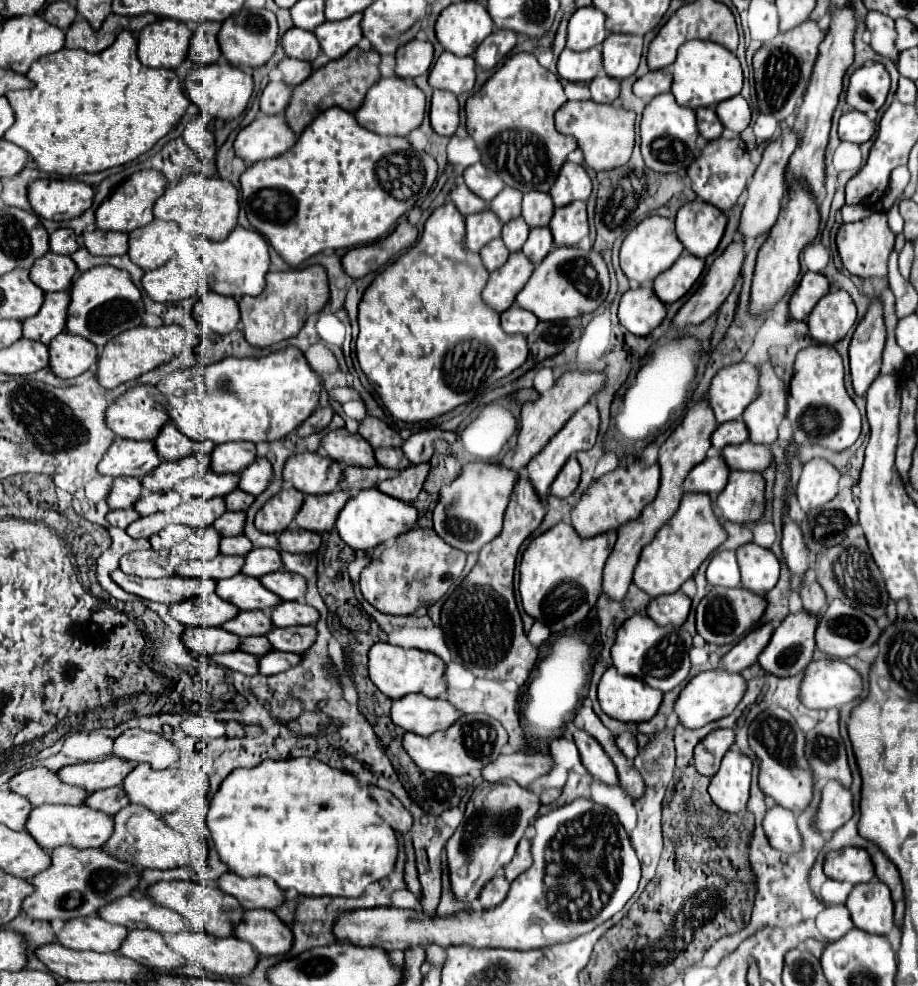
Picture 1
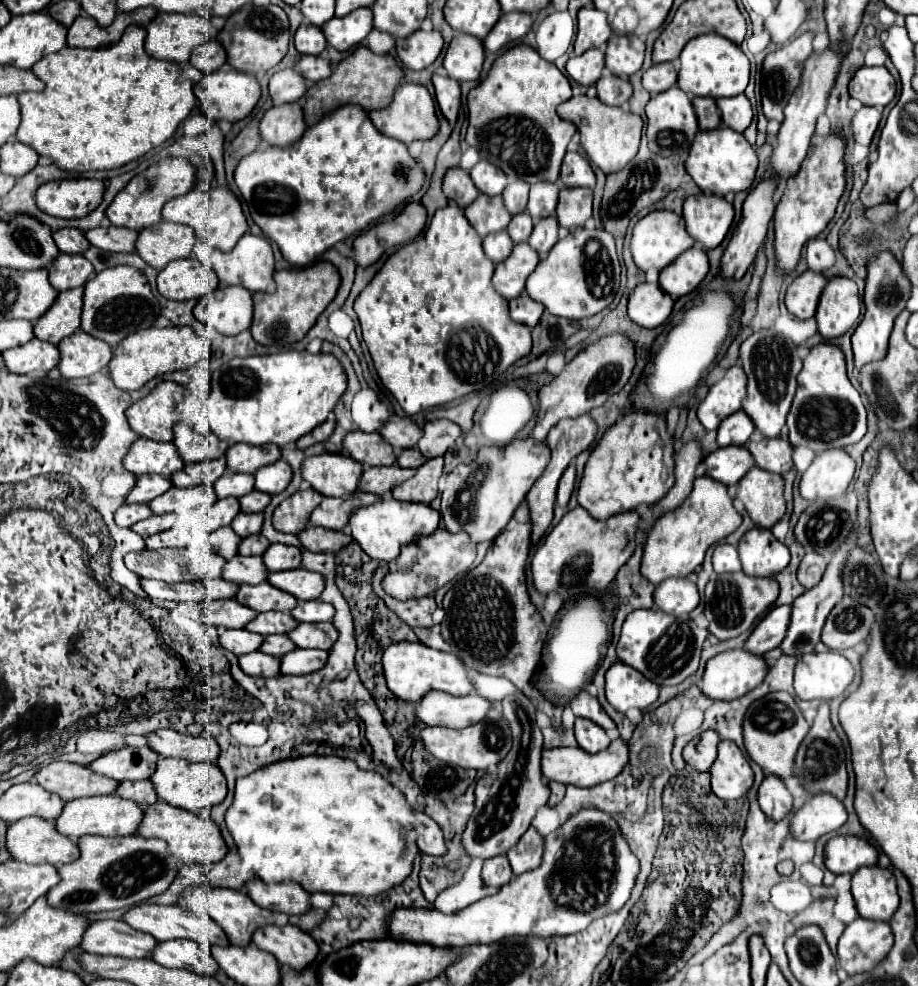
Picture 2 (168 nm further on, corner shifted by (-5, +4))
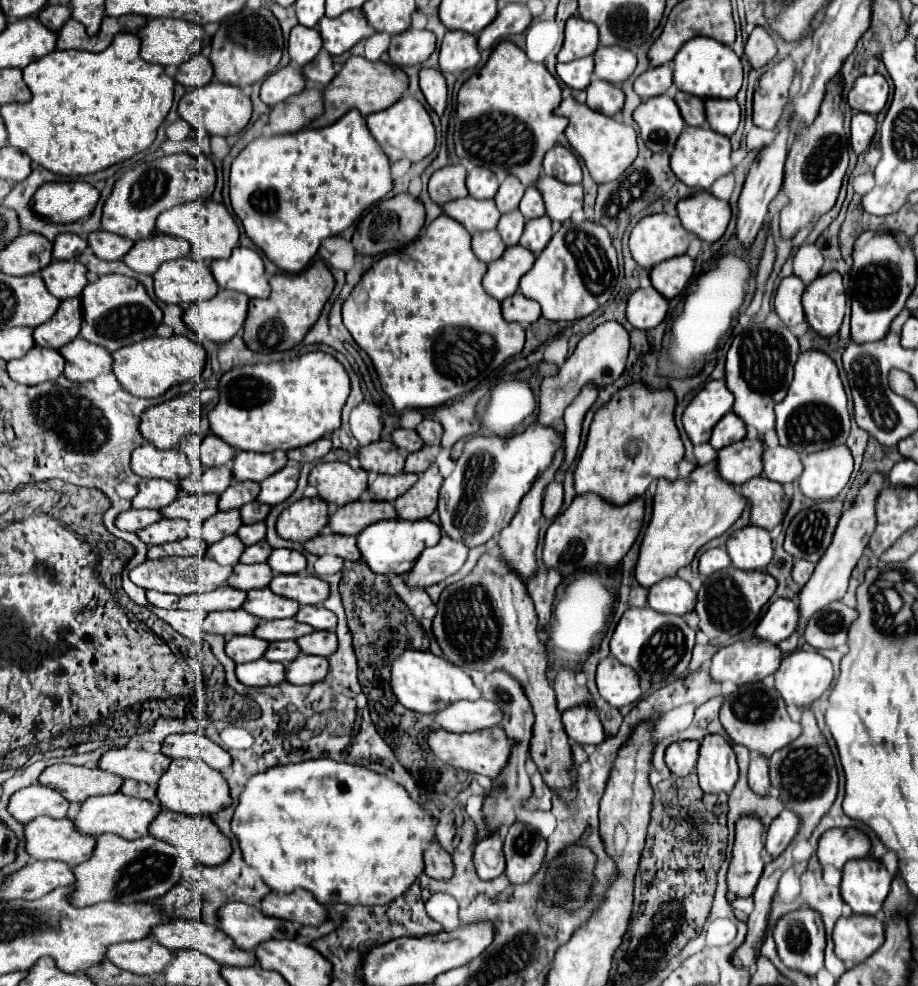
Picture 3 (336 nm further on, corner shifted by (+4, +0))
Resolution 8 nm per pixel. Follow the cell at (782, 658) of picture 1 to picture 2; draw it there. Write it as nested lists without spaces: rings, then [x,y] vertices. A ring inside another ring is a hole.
[[[841,544],[839,550],[835,552],[833,560],[829,562],[827,566],[827,572],[823,574],[823,580],[807,590],[805,594],[801,594],[795,602],[793,602],[793,612],[791,612],[791,622],[789,622],[789,628],[787,628],[787,634],[781,642],[781,652],[787,654],[787,656],[797,656],[801,658],[803,654],[809,654],[809,652],[815,652],[815,646],[817,642],[821,640],[821,630],[823,630],[823,624],[825,624],[825,618],[829,616],[829,612],[833,610],[833,606],[841,600],[843,596],[843,584],[839,580],[839,572],[843,572],[843,560],[847,560],[847,544]]]

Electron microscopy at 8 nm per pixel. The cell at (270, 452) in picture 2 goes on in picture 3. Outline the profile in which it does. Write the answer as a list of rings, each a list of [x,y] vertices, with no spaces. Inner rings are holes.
[[[282,450],[270,452],[270,454],[238,452],[232,462],[232,472],[234,472],[234,478],[240,482],[244,482],[244,480],[262,482],[264,478],[282,470],[286,466],[286,462],[288,462],[288,458],[286,458],[286,452],[282,452]]]

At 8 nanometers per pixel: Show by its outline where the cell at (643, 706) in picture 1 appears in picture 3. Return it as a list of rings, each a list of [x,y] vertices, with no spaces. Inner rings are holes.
[[[608,656],[598,664],[596,684],[602,698],[616,708],[634,704],[642,696],[638,674],[634,672],[634,668],[620,664],[618,660],[614,660],[614,656]]]

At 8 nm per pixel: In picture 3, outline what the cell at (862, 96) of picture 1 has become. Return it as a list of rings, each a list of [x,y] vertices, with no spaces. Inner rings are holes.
[[[862,74],[854,88],[848,92],[848,104],[852,110],[868,112],[876,116],[888,100],[888,82],[882,74]]]

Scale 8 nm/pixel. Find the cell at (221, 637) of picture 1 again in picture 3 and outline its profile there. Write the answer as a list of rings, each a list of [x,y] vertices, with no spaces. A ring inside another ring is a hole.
[[[234,636],[226,642],[226,654],[236,662],[236,664],[244,664],[244,662],[254,662],[258,658],[264,656],[268,648],[266,640],[258,640],[256,636]]]

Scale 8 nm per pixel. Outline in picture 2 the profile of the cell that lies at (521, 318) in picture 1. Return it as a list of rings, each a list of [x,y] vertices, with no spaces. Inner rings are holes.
[[[523,292],[519,298],[513,298],[513,300],[509,302],[511,320],[515,320],[515,322],[519,322],[519,324],[525,324],[525,326],[529,326],[529,328],[533,328],[533,326],[539,322],[543,310],[545,310],[543,304],[531,300],[525,292]]]

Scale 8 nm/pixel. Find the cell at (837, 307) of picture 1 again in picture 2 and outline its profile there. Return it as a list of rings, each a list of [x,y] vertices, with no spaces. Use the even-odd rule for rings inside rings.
[[[831,278],[817,306],[817,328],[825,340],[843,336],[861,314],[857,284],[849,278]]]

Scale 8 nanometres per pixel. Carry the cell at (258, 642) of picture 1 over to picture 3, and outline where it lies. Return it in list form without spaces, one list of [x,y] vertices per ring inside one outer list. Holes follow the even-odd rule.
[[[290,640],[290,642],[274,642],[268,646],[266,650],[266,660],[272,660],[272,662],[286,662],[290,664],[290,660],[296,660],[298,654],[300,654],[300,646],[296,640]]]

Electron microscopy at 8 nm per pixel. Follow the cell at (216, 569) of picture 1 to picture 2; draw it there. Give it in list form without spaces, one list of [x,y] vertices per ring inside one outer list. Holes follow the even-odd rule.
[[[235,556],[225,562],[221,570],[221,578],[231,580],[235,584],[259,584],[267,578],[267,568],[261,556]]]

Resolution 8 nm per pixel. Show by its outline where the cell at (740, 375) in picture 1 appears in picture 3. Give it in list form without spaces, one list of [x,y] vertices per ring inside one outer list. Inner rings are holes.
[[[724,380],[708,382],[686,406],[682,414],[682,426],[692,444],[704,444],[710,440],[714,424],[732,410],[734,396],[726,388]]]

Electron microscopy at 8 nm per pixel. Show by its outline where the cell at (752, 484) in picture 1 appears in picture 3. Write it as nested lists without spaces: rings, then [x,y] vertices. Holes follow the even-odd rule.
[[[756,476],[742,486],[742,494],[746,496],[752,510],[750,524],[772,530],[782,522],[788,504],[786,500],[776,500],[778,492],[782,492],[782,486],[778,486],[778,482],[770,482],[764,476]]]

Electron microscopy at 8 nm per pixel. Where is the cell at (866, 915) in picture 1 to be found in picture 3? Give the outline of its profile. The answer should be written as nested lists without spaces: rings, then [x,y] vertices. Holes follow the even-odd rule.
[[[866,856],[860,860],[850,860],[844,866],[840,890],[844,902],[854,914],[874,916],[878,910],[882,910],[882,902],[890,892],[890,882],[892,874],[886,870],[886,866],[880,860]]]

